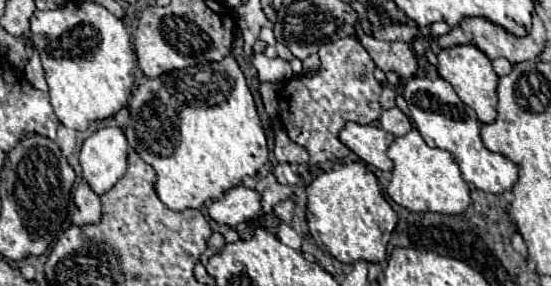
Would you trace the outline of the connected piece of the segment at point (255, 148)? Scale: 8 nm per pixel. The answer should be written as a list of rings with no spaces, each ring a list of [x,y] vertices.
[[[227,54],[221,62],[173,70],[161,74],[159,78],[145,80],[133,90],[127,110],[131,114],[125,128],[127,142],[139,158],[155,170],[155,192],[159,200],[175,212],[185,208],[201,208],[207,200],[221,198],[231,188],[241,186],[245,178],[253,178],[267,162],[269,148],[255,102],[243,72],[231,54]]]

